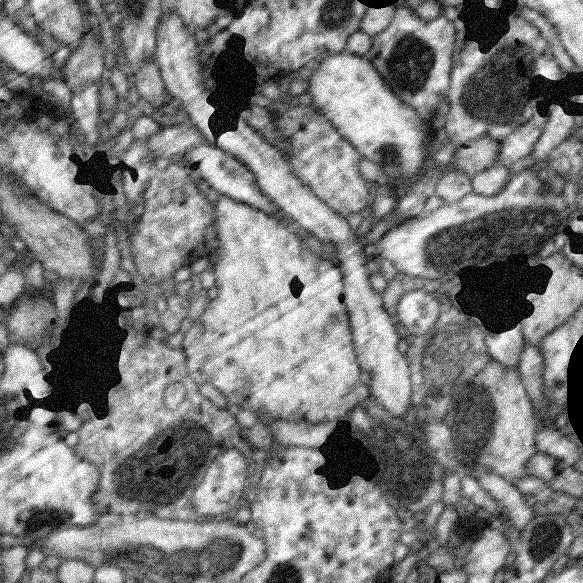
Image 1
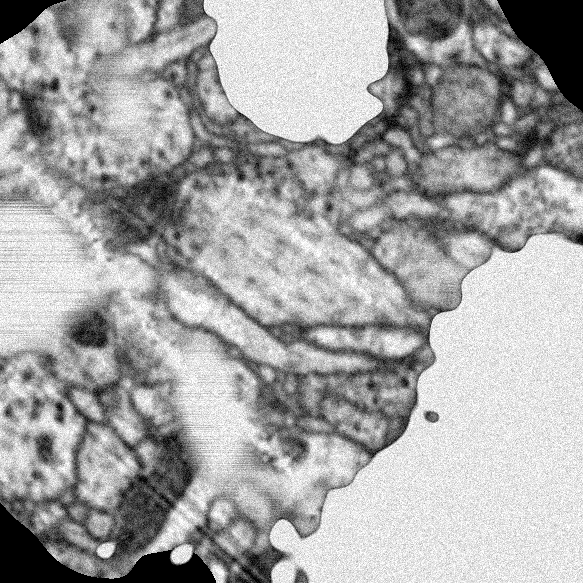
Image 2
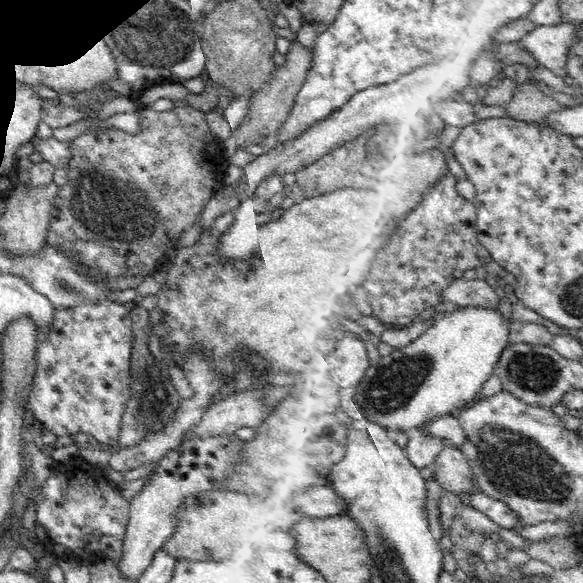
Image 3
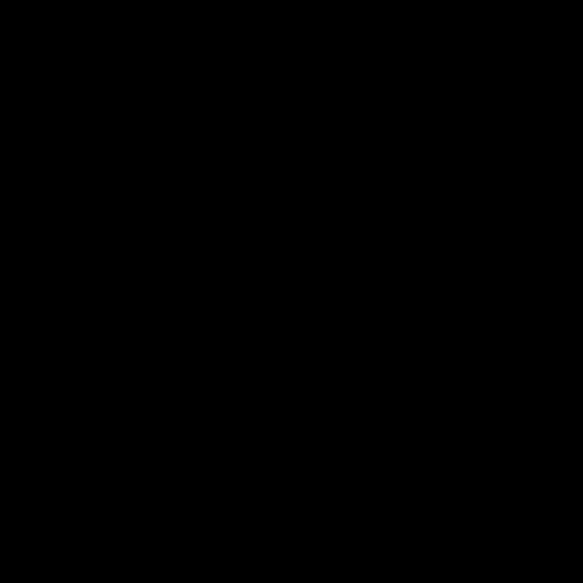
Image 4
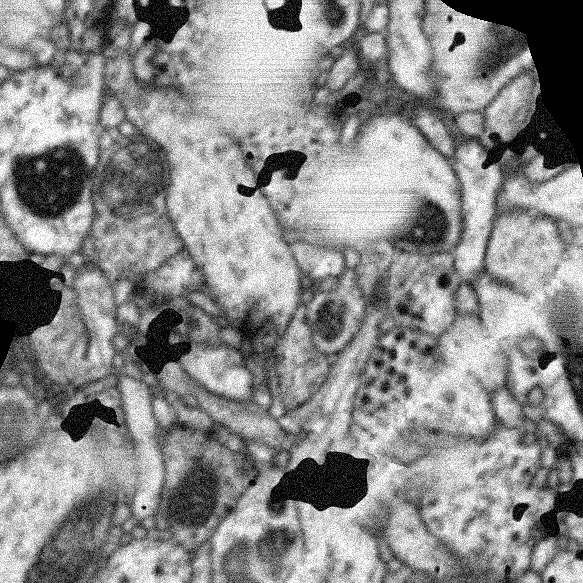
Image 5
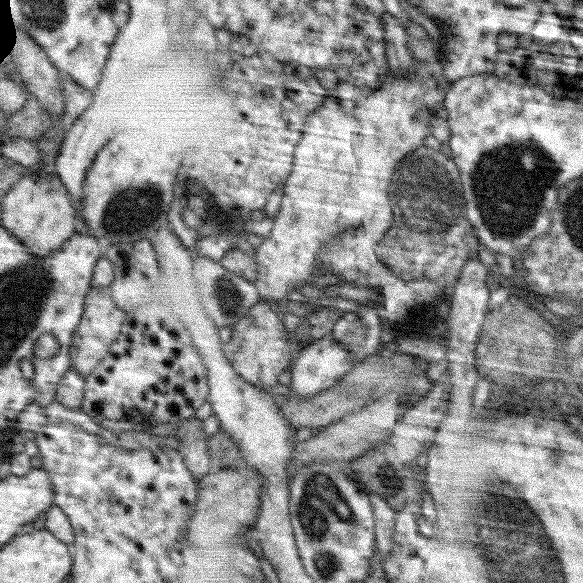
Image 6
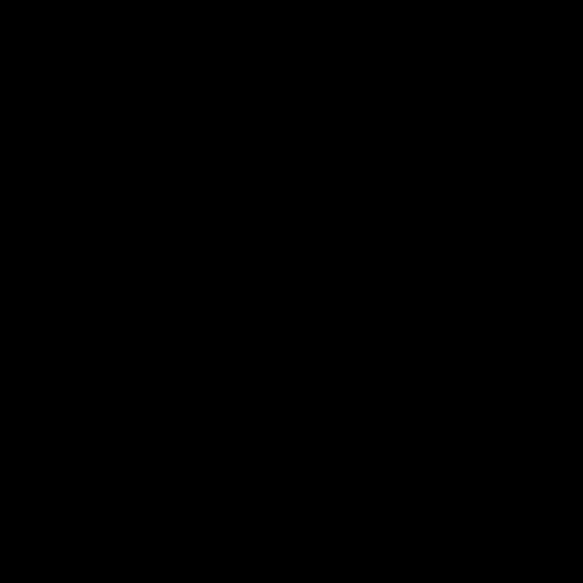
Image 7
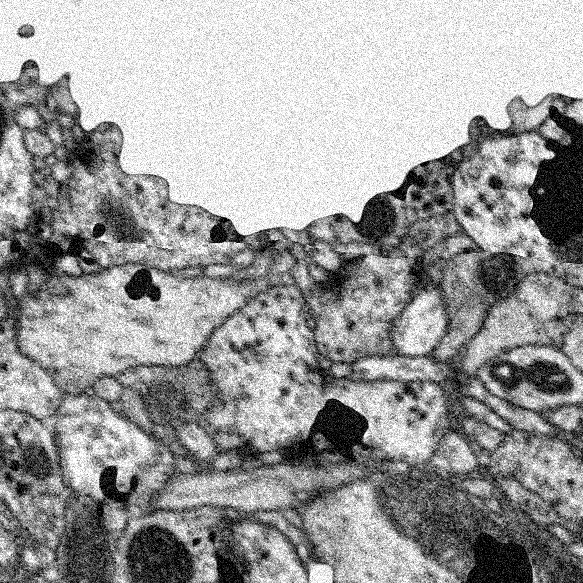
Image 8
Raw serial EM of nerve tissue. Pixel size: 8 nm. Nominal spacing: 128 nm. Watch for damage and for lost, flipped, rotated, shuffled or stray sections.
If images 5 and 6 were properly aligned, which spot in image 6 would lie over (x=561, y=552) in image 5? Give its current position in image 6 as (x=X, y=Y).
(x=42, y=537)

